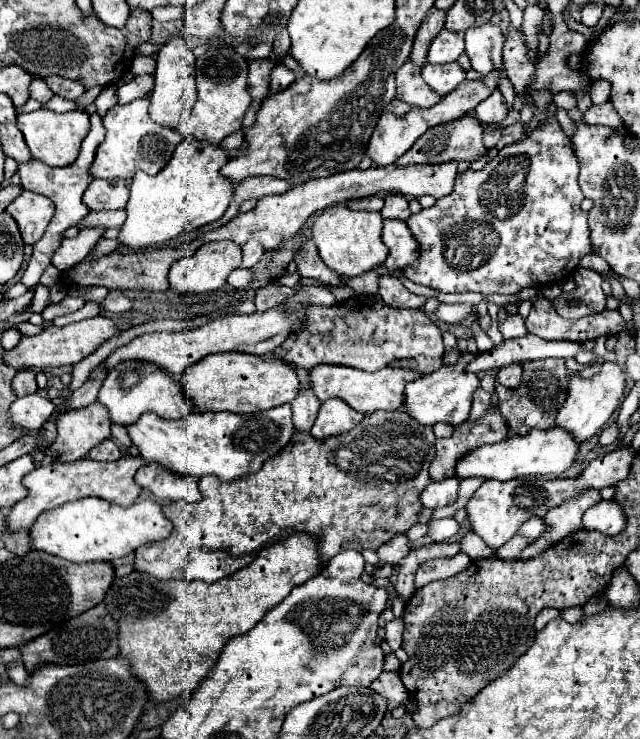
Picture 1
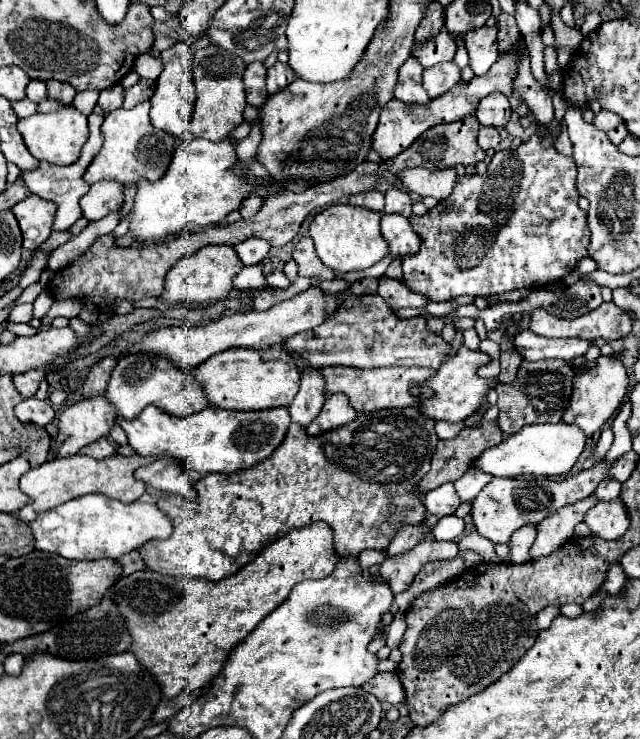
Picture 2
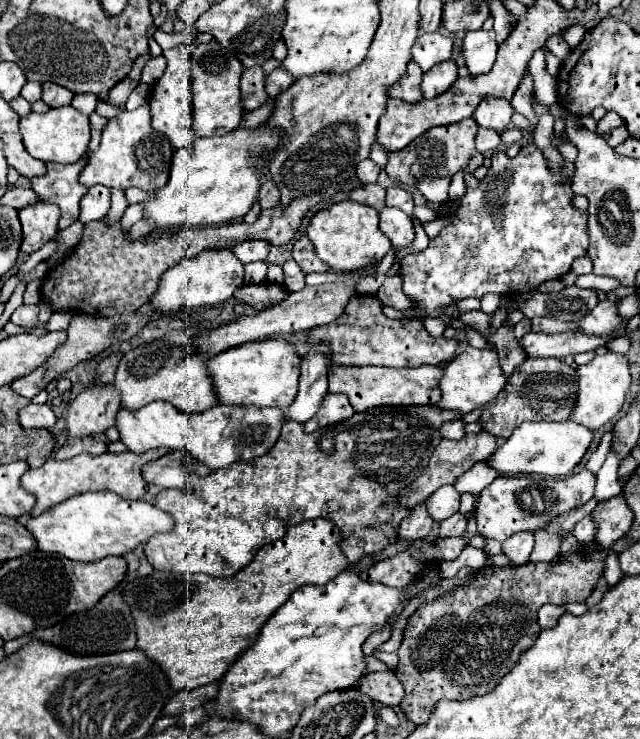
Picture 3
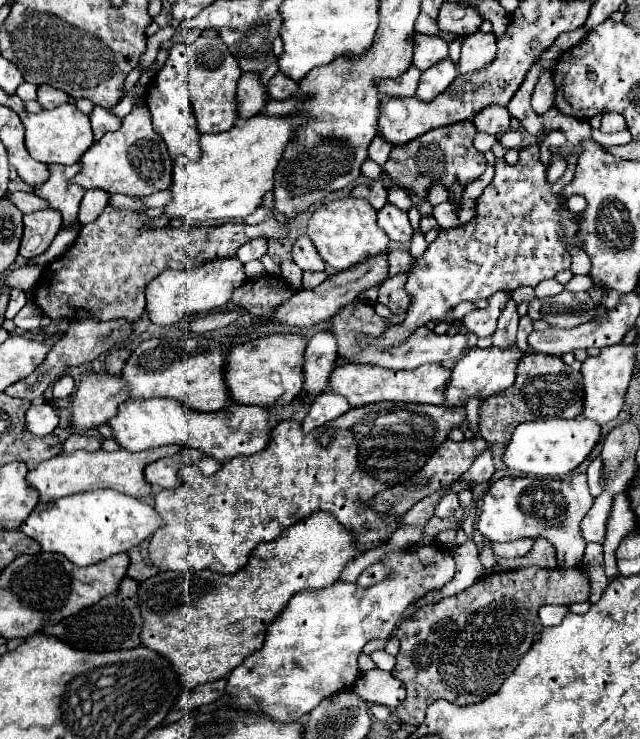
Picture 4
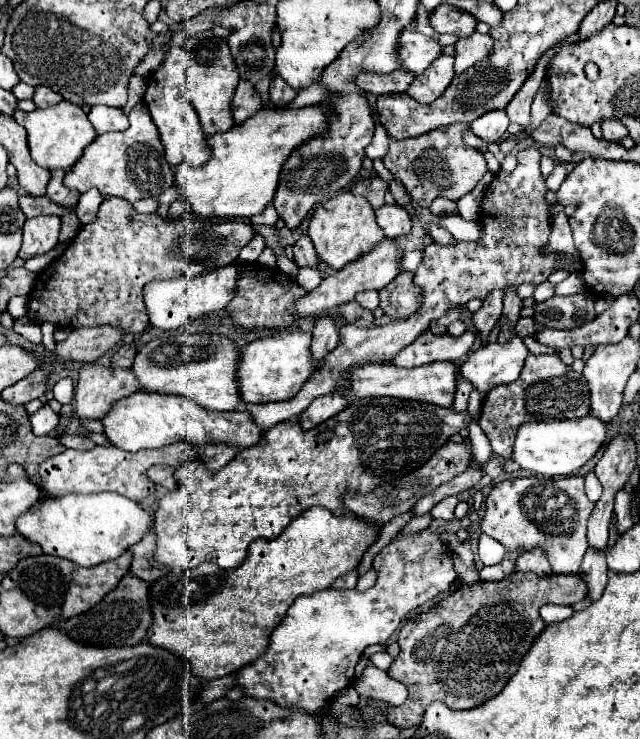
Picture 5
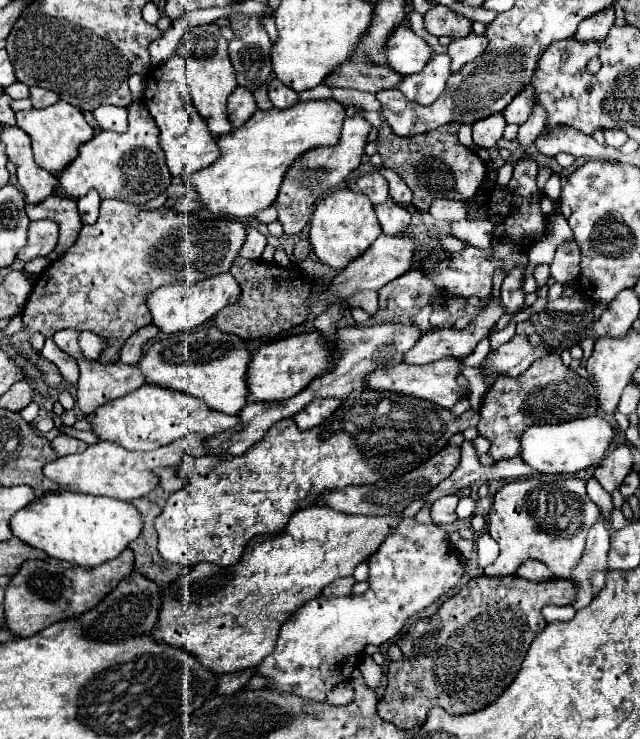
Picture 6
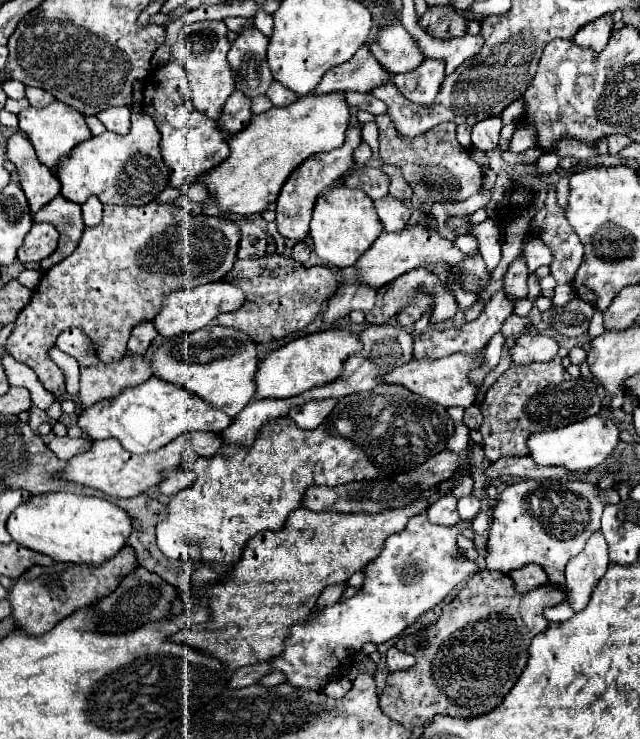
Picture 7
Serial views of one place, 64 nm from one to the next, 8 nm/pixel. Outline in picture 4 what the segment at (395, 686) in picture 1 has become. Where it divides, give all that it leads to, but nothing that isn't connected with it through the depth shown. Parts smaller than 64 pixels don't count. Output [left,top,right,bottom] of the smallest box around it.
[352,668,406,708]

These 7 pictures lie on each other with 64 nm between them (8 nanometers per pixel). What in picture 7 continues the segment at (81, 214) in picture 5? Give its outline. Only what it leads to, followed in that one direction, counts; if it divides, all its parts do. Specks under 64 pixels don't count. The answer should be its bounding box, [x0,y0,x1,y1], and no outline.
[82,196,102,226]

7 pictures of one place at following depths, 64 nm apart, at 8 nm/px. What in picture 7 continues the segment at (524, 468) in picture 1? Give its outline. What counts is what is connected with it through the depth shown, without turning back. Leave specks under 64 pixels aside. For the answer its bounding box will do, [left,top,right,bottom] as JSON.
[528,416,620,470]

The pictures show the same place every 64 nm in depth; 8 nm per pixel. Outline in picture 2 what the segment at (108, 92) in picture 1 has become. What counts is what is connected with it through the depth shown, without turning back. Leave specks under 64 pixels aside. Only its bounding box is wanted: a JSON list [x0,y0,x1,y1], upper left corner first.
[98,84,122,112]

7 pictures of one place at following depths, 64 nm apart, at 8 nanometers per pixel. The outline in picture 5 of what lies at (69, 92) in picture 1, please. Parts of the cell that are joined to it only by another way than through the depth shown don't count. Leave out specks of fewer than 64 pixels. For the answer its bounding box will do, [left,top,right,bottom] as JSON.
[32,86,64,108]

